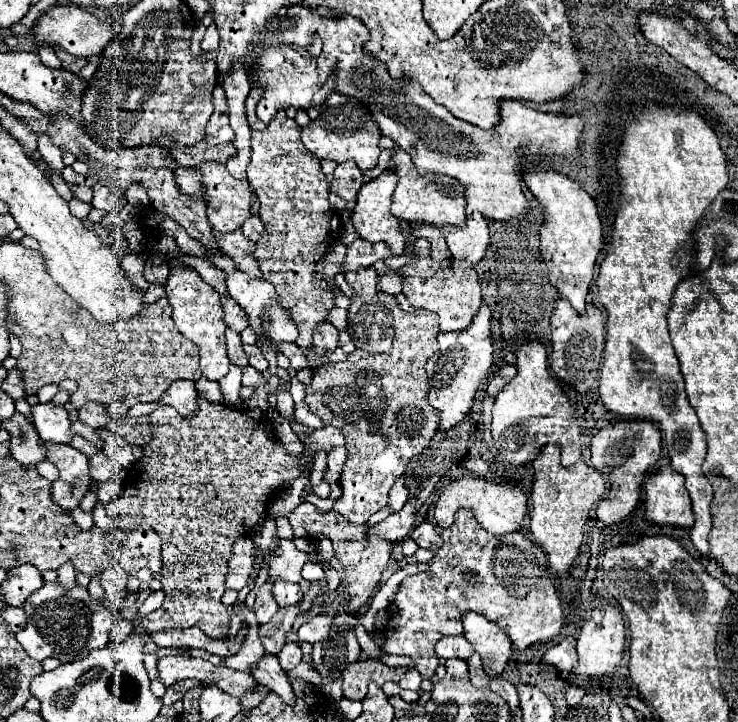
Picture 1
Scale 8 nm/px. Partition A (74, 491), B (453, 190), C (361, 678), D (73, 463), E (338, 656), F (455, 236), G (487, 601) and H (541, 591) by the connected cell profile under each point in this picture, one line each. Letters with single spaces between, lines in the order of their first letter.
A D
B
C
E
F
G H

